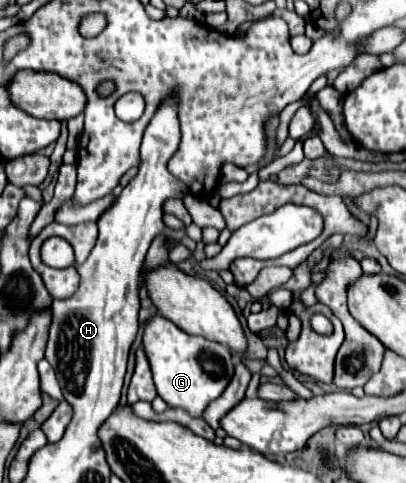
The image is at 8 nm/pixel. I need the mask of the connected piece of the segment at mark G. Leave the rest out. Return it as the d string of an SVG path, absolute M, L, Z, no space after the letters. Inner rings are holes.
M161 315L147 319L143 331L143 349L149 359L159 397L169 407L181 407L193 417L201 417L205 407L225 391L233 377L233 357L225 345L205 337L187 335Z

